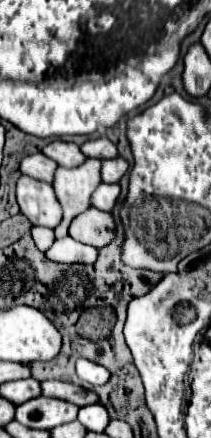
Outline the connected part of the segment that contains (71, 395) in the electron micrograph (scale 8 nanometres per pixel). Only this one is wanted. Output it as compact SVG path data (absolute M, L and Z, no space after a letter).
M42 381L42 395L44 397L56 397L56 399L62 399L62 401L68 401L68 403L74 403L78 407L84 407L84 405L92 405L98 401L96 393L92 391L86 391L74 383L64 383L64 381Z

